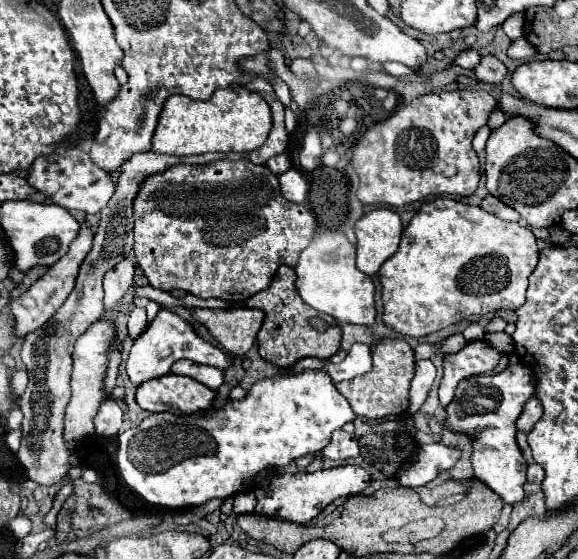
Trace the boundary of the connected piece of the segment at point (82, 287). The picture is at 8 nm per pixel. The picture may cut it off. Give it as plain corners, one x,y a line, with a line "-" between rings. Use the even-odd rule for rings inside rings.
154,151
138,153
132,155
128,163
124,163
120,171
120,179
116,183
116,193
112,195
110,203
100,211
100,225
94,235
94,247
84,259
80,273
76,277
76,287
68,295
68,299
62,303
62,307
44,323
44,327
28,333
24,337
22,345
22,361
26,363
30,383
20,397
20,411
24,413
22,421
22,445
18,451
18,461
26,469
28,479
32,479
38,485
56,485
62,483
68,477
70,471
70,449
66,447
66,441
62,439
64,431
64,411
70,399
70,371
72,371
72,347
76,339
92,325
96,323
102,313
102,279
110,267
116,267
120,259
126,259
128,253
132,251
132,201
138,193
140,183
158,171
164,171
170,165
176,163
190,163
195,165
207,165
220,159
238,159
246,158
246,154
241,153
206,153
189,157
176,157
170,155
160,155

